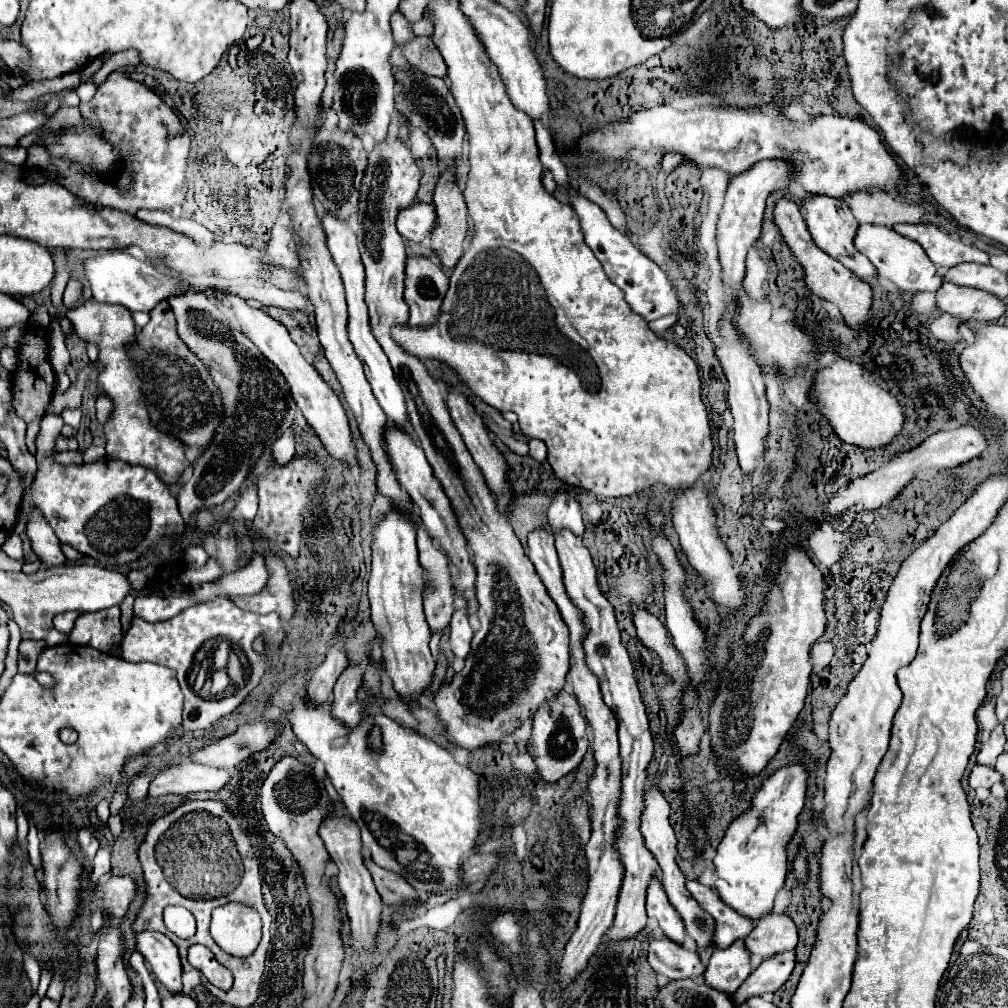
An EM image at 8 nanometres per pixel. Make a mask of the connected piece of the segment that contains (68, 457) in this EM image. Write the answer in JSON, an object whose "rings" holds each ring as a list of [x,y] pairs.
{"rings":[[[67,450],[67,452],[59,452],[59,456],[55,456],[55,460],[59,464],[81,464],[83,462],[83,454]]]}

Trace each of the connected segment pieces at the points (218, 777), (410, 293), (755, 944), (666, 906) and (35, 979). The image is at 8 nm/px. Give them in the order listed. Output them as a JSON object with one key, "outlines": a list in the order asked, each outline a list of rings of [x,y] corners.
{"outlines":[[[[181,764],[161,770],[149,786],[149,796],[219,792],[225,784],[229,784],[227,770],[209,768],[203,764]]],[[[417,256],[417,258],[407,258],[407,268],[405,268],[405,302],[409,306],[409,326],[417,328],[427,328],[429,324],[437,324],[437,314],[441,314],[441,304],[447,292],[449,278],[443,274],[439,266],[435,266],[429,258]]],[[[767,912],[755,924],[751,934],[745,938],[745,946],[751,954],[769,958],[777,952],[793,950],[797,944],[797,926],[787,912]]],[[[653,880],[649,884],[649,892],[647,892],[647,916],[657,922],[657,926],[661,928],[661,932],[669,940],[673,940],[675,944],[683,944],[685,942],[683,920],[677,914],[677,910],[669,904],[667,894],[661,888],[659,880]]],[[[27,950],[23,951],[23,964],[25,972],[31,982],[32,994],[35,994],[40,980],[40,967],[37,965],[35,956]]]]}

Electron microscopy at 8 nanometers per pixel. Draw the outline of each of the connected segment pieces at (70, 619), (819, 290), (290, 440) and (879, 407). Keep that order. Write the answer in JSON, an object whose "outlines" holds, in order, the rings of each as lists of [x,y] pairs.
{"outlines":[[[[71,612],[71,614],[59,614],[59,616],[55,616],[53,626],[57,628],[57,632],[61,632],[61,634],[69,634],[77,616],[79,616],[77,612]]],[[[779,200],[775,204],[773,214],[775,214],[775,224],[779,226],[785,242],[789,244],[789,248],[795,254],[795,258],[799,260],[799,264],[805,270],[805,282],[811,288],[811,292],[817,294],[823,300],[833,302],[839,308],[839,312],[845,318],[845,322],[847,322],[849,328],[853,328],[853,330],[865,328],[865,324],[869,322],[871,306],[873,306],[873,290],[871,290],[871,286],[867,282],[859,280],[849,268],[845,268],[835,258],[825,256],[825,252],[821,252],[817,248],[817,244],[813,244],[813,238],[809,236],[809,230],[805,228],[805,220],[799,214],[799,208],[797,208],[795,202],[791,202],[791,200]]],[[[293,430],[285,432],[275,444],[273,444],[273,458],[277,464],[285,464],[295,456],[295,444],[297,444],[297,436]]],[[[831,354],[831,362],[825,366],[815,368],[809,398],[843,442],[867,450],[889,446],[893,438],[899,436],[905,420],[905,408],[891,394],[889,384],[879,374],[867,372],[857,362],[837,354]]]]}

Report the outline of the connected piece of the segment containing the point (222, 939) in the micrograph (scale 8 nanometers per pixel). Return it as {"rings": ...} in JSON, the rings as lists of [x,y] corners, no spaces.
{"rings":[[[229,902],[213,910],[211,936],[231,956],[251,956],[261,942],[261,916],[247,904]]]}

